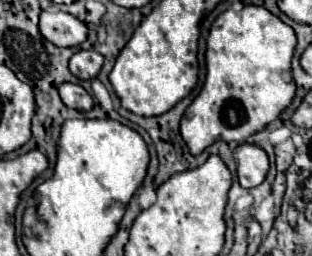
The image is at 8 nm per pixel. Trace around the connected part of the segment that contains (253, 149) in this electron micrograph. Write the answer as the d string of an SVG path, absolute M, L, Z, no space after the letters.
M240 143L236 149L236 157L238 157L238 181L240 181L240 185L244 189L258 187L266 179L266 173L270 169L266 151L260 149L258 145Z

